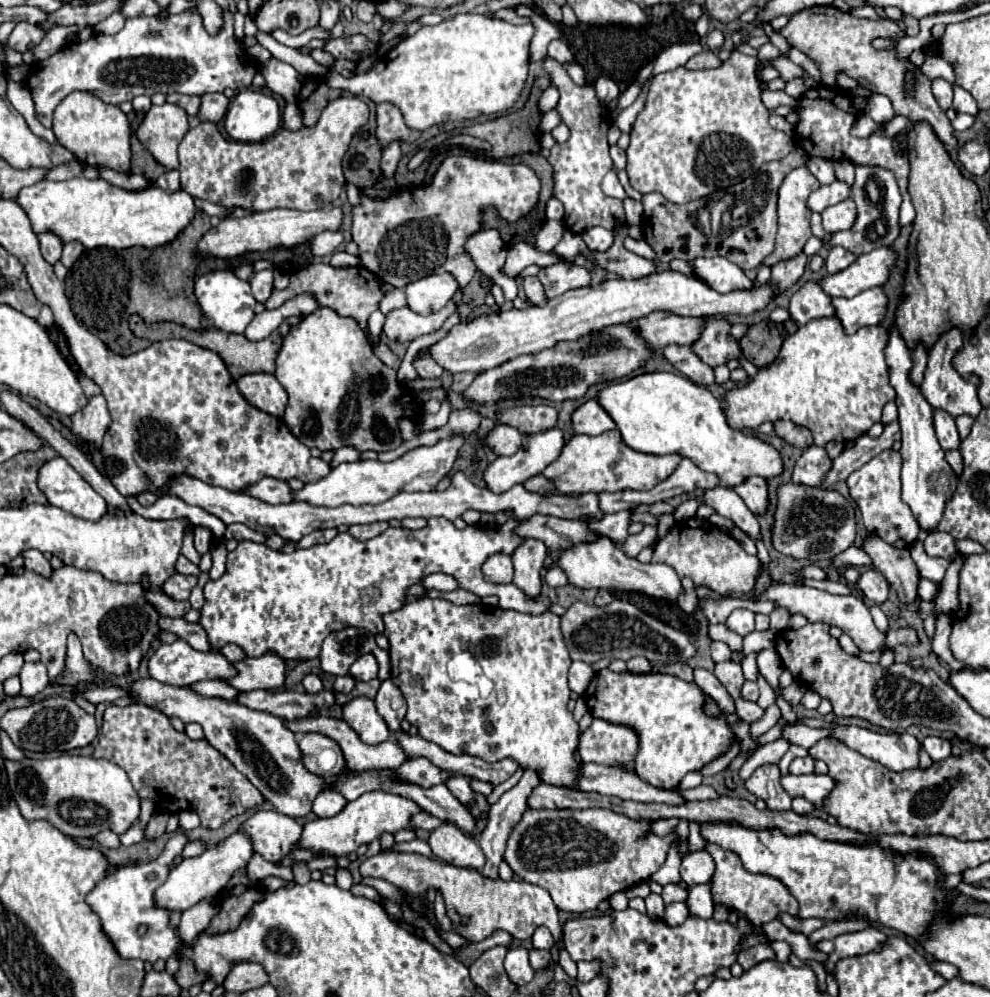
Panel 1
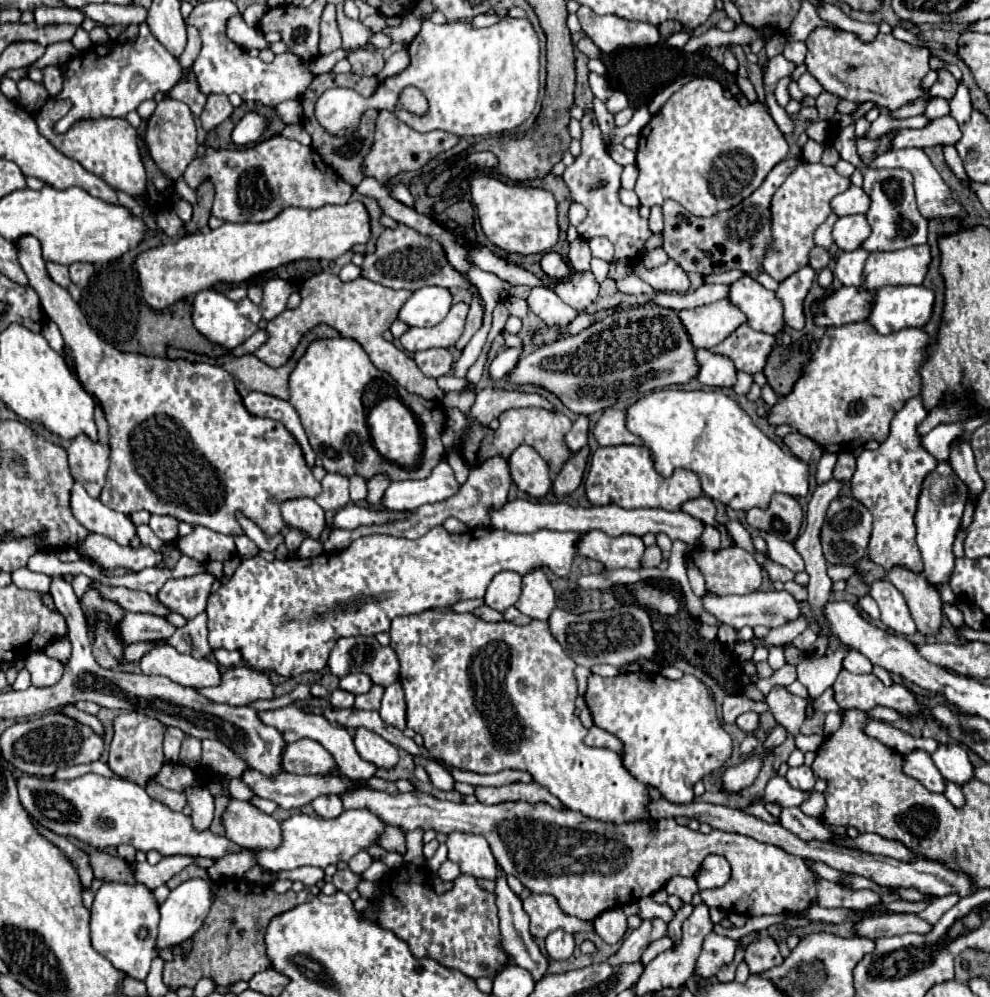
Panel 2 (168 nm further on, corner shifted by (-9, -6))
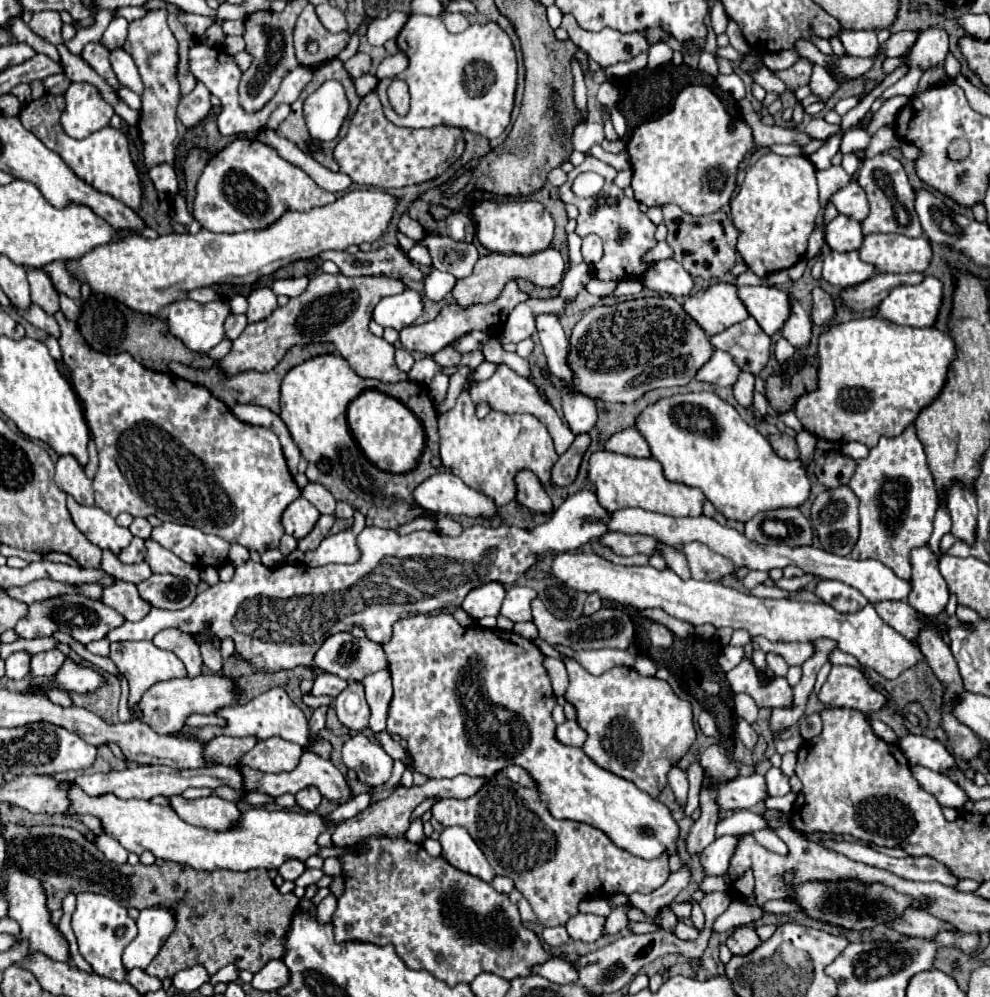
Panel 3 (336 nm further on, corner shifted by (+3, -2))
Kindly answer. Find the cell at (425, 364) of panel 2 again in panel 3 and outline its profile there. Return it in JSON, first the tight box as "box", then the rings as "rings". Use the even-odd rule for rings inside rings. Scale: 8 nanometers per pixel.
{"box":[396,347,414,371],"rings":[[[404,347],[396,349],[396,367],[398,367],[400,371],[408,371],[412,365],[414,365],[412,353],[410,353],[408,349],[404,349]]]}

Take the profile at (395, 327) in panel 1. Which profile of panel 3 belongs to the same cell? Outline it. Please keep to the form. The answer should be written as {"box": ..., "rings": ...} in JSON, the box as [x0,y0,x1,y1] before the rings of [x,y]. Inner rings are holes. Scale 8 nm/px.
{"box":[400,281,530,355],"rings":[[[510,281],[510,283],[504,287],[502,295],[500,295],[496,301],[488,303],[488,305],[472,305],[472,307],[468,307],[468,309],[460,309],[456,303],[450,303],[450,305],[446,305],[446,307],[438,313],[438,317],[436,317],[434,321],[428,321],[428,323],[424,323],[424,325],[410,325],[410,327],[402,329],[402,331],[400,331],[400,343],[402,343],[408,351],[418,351],[418,353],[434,355],[434,353],[438,353],[440,349],[444,349],[446,345],[458,341],[462,335],[472,333],[472,331],[488,331],[490,335],[496,337],[496,335],[500,335],[500,331],[502,331],[502,327],[504,327],[504,323],[506,323],[508,313],[510,313],[520,301],[528,301],[528,299],[530,299],[530,297],[528,297],[524,291],[518,289],[516,281]]]}

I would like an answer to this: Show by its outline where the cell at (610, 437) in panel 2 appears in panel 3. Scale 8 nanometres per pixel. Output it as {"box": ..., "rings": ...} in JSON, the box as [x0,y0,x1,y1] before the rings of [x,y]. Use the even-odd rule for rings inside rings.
{"box":[606,429,652,457],"rings":[[[624,429],[614,433],[608,443],[606,449],[612,453],[620,453],[620,455],[628,455],[628,457],[652,457],[650,455],[650,447],[644,441],[644,437],[636,431],[636,429]]]}

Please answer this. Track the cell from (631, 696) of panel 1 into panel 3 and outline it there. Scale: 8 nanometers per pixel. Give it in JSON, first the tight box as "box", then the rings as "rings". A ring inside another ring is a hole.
{"box":[564,659,696,797],"rings":[[[574,659],[564,661],[564,665],[570,679],[564,697],[576,707],[576,721],[588,735],[582,751],[602,769],[658,797],[666,787],[670,767],[696,739],[690,703],[678,699],[666,681],[642,677],[628,667],[612,667],[596,677]]]}

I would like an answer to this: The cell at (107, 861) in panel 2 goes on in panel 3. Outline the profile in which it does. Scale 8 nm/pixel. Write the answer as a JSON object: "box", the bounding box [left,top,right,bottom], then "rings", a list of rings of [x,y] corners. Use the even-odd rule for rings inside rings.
{"box":[4,823,298,981],"rings":[[[6,823],[6,825],[4,825],[4,841],[8,843],[10,861],[12,861],[16,867],[20,867],[24,873],[36,875],[36,879],[40,879],[40,883],[44,883],[44,891],[46,891],[48,895],[54,895],[56,899],[64,899],[68,893],[76,893],[76,895],[78,895],[80,891],[92,891],[92,893],[100,893],[100,895],[108,895],[108,897],[116,899],[116,901],[118,901],[122,907],[126,907],[126,909],[136,907],[138,911],[142,911],[142,909],[148,909],[148,907],[172,907],[172,911],[176,911],[176,931],[172,931],[172,935],[166,939],[166,949],[160,949],[160,953],[156,955],[156,959],[154,959],[154,961],[148,965],[148,969],[146,969],[148,975],[154,975],[154,977],[158,977],[158,979],[162,979],[162,981],[164,981],[166,977],[174,977],[174,975],[176,975],[178,971],[182,971],[182,969],[194,967],[196,963],[202,963],[202,965],[208,969],[210,975],[214,975],[216,971],[220,971],[220,969],[222,969],[224,965],[228,965],[228,963],[238,965],[238,969],[248,969],[248,971],[256,973],[256,971],[260,971],[268,961],[272,961],[272,959],[282,959],[282,957],[284,957],[284,935],[288,933],[288,927],[290,927],[290,923],[292,923],[292,915],[294,915],[294,911],[296,911],[296,907],[298,907],[298,897],[296,897],[294,893],[282,895],[282,893],[274,887],[274,883],[272,883],[272,879],[268,877],[266,871],[246,871],[246,873],[236,873],[236,871],[212,871],[212,873],[210,873],[210,871],[196,871],[196,869],[192,869],[192,867],[188,867],[188,865],[180,865],[180,863],[164,863],[162,867],[158,867],[158,865],[142,865],[142,863],[138,863],[138,865],[124,863],[124,865],[116,865],[116,873],[114,873],[114,863],[108,861],[108,859],[104,857],[104,853],[102,853],[96,845],[92,845],[90,841],[86,841],[80,831],[74,831],[74,829],[70,829],[70,827],[56,827],[56,825],[24,827],[24,825]]]}

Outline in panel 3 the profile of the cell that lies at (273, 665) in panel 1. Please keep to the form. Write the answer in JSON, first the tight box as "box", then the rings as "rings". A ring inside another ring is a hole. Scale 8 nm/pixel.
{"box":[134,675,236,735],"rings":[[[200,675],[196,679],[168,679],[168,681],[160,681],[154,683],[144,695],[142,699],[136,703],[134,707],[134,717],[140,719],[142,723],[146,723],[148,727],[152,727],[158,735],[176,735],[180,733],[180,729],[184,727],[184,719],[188,719],[188,715],[194,713],[214,713],[226,705],[234,705],[236,703],[236,687],[232,679],[226,679],[222,675]]]}

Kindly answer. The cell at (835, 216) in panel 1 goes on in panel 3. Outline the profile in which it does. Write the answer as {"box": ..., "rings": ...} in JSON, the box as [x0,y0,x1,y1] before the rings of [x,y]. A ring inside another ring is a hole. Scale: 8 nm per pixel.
{"box":[826,215,864,253],"rings":[[[838,215],[826,227],[826,243],[832,251],[838,251],[838,253],[856,251],[860,249],[862,241],[864,241],[864,235],[862,235],[860,223],[846,215]]]}

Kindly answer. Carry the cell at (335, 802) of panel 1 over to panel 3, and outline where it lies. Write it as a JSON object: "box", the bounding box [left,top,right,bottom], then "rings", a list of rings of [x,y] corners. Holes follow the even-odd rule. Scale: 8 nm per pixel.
{"box":[296,787,322,811],"rings":[[[304,787],[296,793],[296,803],[304,809],[304,811],[314,811],[322,801],[322,795],[316,787]]]}

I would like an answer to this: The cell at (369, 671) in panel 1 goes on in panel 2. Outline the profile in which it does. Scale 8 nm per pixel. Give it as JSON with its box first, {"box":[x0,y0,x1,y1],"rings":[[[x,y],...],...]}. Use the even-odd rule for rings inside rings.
{"box":[340,673,372,695],"rings":[[[354,673],[354,675],[346,675],[340,679],[340,689],[344,691],[350,691],[354,695],[360,695],[360,693],[368,693],[370,687],[372,687],[372,679],[364,673]]]}

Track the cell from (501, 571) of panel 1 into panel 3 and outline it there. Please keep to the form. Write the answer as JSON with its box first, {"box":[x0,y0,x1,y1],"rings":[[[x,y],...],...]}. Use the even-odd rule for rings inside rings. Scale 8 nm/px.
{"box":[462,581,504,619],"rings":[[[496,581],[492,583],[486,583],[482,587],[476,587],[472,589],[464,603],[462,603],[462,609],[472,617],[472,619],[482,619],[482,617],[496,617],[498,611],[500,611],[500,605],[502,605],[502,599],[504,599],[504,587]]]}

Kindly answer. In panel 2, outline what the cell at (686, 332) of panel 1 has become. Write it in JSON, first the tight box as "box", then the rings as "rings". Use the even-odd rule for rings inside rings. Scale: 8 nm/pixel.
{"box":[678,299,746,349],"rings":[[[728,299],[696,309],[682,309],[678,315],[694,349],[712,349],[746,321],[744,313]]]}

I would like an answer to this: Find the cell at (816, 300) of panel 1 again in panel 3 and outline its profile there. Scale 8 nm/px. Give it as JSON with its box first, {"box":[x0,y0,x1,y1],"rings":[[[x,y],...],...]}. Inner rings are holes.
{"box":[842,273,924,311],"rings":[[[878,273],[876,277],[856,285],[848,287],[842,293],[842,299],[856,311],[872,309],[876,307],[886,295],[898,287],[898,285],[916,285],[924,281],[924,273],[906,273],[906,275],[896,275],[896,273]]]}

